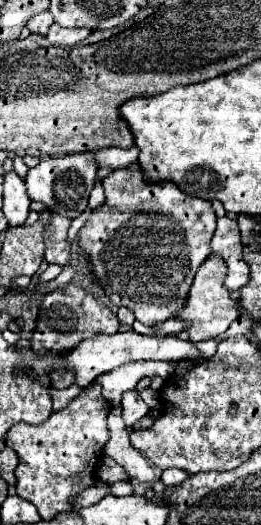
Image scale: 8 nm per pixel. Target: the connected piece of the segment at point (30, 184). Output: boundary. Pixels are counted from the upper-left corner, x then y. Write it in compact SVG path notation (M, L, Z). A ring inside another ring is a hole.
M82 152L82 154L66 154L58 158L46 158L40 160L36 168L30 168L24 184L28 190L28 196L32 202L42 202L46 204L54 214L66 216L66 218L76 218L80 212L88 208L88 194L96 182L96 164L94 164L94 154L92 152Z

